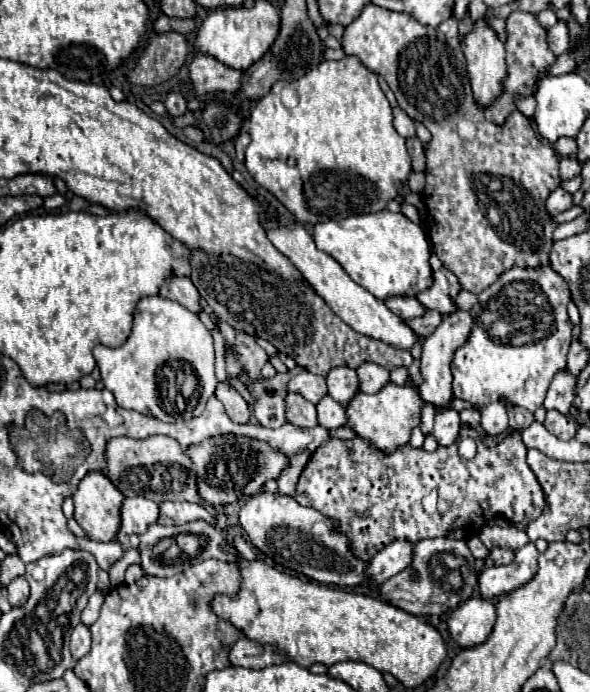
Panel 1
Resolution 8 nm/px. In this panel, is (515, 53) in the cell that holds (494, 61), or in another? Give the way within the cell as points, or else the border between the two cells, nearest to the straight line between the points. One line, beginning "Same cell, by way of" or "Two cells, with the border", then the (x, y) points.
Two cells, with the border (484, 111), (491, 107), (494, 101), (503, 93), (503, 82), (507, 75), (505, 42)

